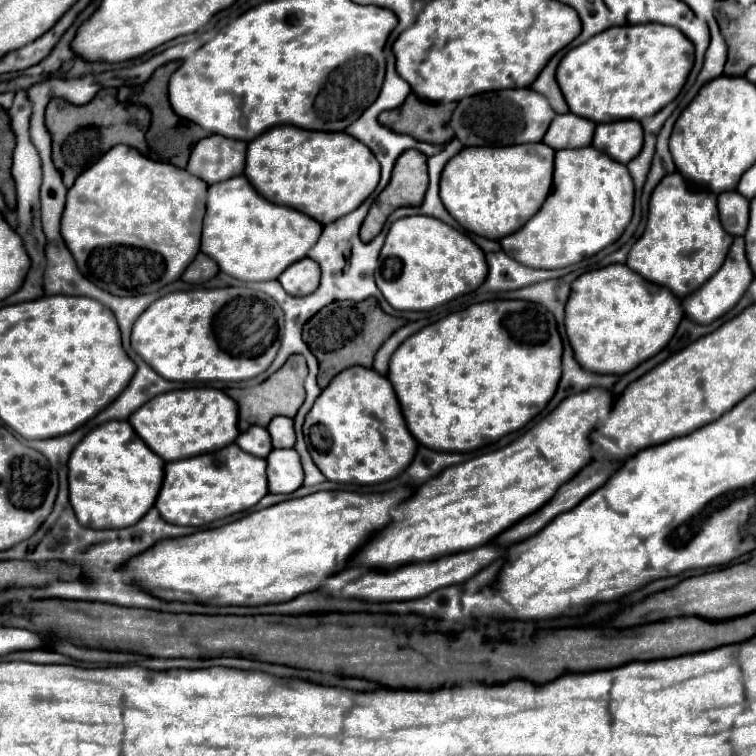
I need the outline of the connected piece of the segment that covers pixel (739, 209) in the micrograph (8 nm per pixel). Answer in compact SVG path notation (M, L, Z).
M739 192L719 196L719 216L727 234L743 236L749 224L749 202Z

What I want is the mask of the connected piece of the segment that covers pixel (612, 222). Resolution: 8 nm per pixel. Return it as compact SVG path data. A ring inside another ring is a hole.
M593 146L575 148L575 150L559 150L555 154L555 176L553 176L553 190L547 196L541 210L525 224L525 228L517 230L515 234L501 240L503 252L513 256L513 260L529 266L529 268L565 268L571 264L581 262L585 256L593 256L605 246L613 244L627 228L633 218L633 178L625 164L617 164L605 152L599 152Z

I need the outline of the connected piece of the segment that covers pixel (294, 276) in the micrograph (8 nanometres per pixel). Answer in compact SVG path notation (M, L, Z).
M303 258L295 264L291 264L281 276L279 282L291 296L305 296L317 290L321 278L321 268L315 260Z

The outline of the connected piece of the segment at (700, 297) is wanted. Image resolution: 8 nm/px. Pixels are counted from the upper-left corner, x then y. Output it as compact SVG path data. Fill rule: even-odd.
M735 238L733 246L729 250L729 256L725 258L725 264L697 292L693 292L693 296L685 296L685 300L681 300L685 316L697 324L711 324L713 320L727 314L741 300L741 296L747 292L751 280L753 280L753 272L745 258L743 238Z

